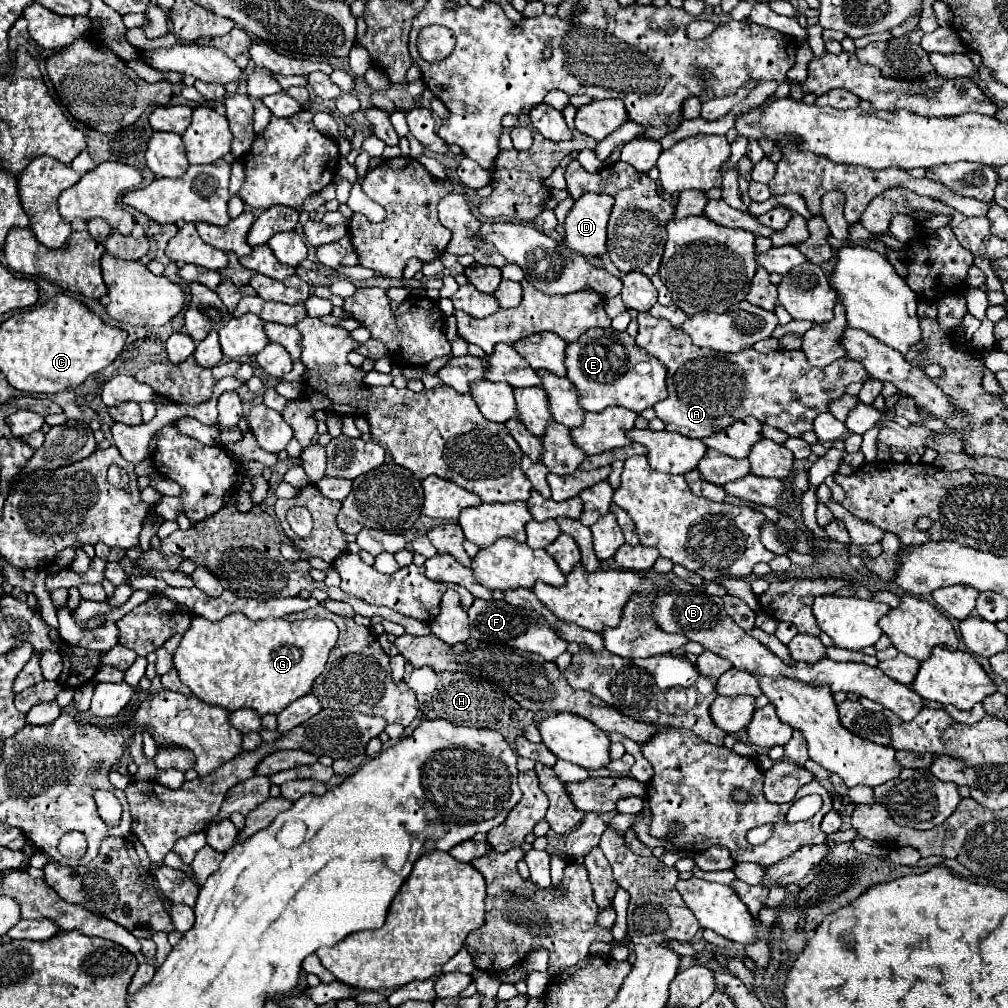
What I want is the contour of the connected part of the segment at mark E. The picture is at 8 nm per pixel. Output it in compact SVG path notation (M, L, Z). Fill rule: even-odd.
M613 327L589 329L581 335L581 339L569 343L565 349L565 369L569 381L579 391L579 403L585 411L597 413L605 407L621 405L629 411L641 413L667 397L667 369L659 363L659 359L641 351L633 337L627 337L621 347L621 331L615 331Z

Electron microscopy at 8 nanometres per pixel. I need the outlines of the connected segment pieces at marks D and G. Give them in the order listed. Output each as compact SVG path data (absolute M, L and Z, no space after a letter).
M585 193L575 201L565 217L565 239L563 243L583 255L605 253L607 221L611 215L613 197Z
M231 613L221 621L209 621L205 617L195 617L191 627L183 633L181 643L175 651L173 663L179 671L181 683L187 685L195 697L209 705L219 705L223 709L253 709L257 715L281 713L289 703L307 695L313 681L321 675L329 651L337 641L337 627L327 619L305 619L305 621L285 621L285 619L259 619L253 621L243 613Z

